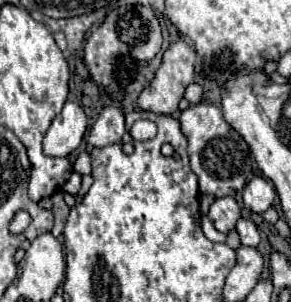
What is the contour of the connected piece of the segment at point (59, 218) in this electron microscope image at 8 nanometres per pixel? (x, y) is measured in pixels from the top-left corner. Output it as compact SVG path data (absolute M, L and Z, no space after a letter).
M62 191L52 195L52 203L54 203L52 213L54 213L54 217L56 217L54 229L52 229L52 235L54 235L54 237L60 237L62 231L64 231L64 225L66 225L66 219L68 219L68 211L70 211L70 207L64 203Z

